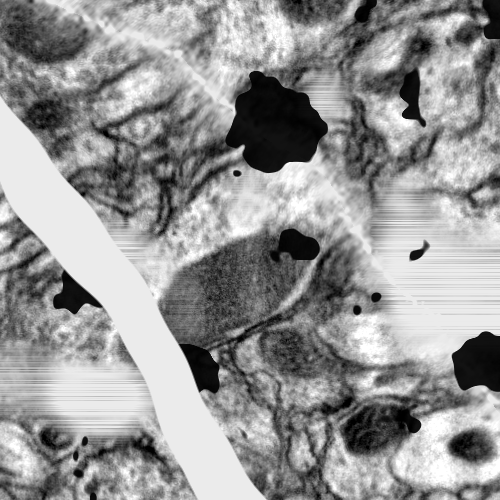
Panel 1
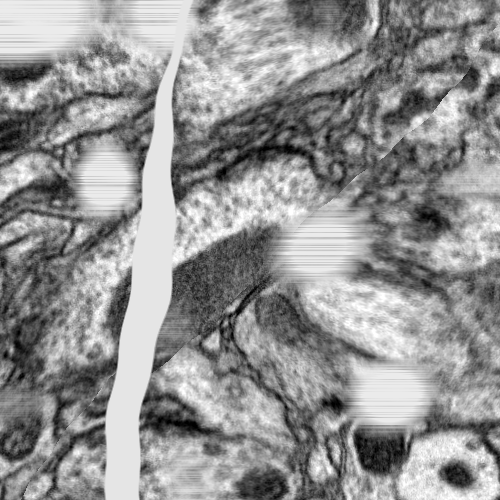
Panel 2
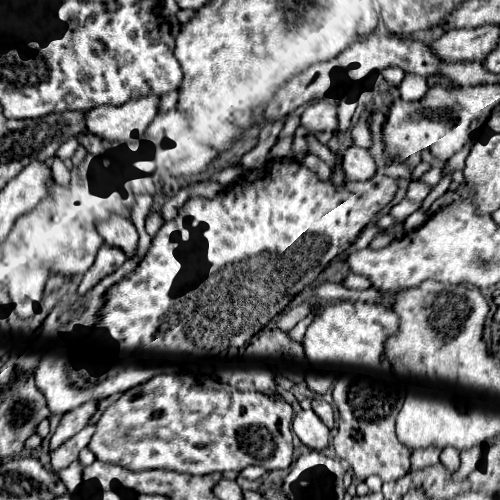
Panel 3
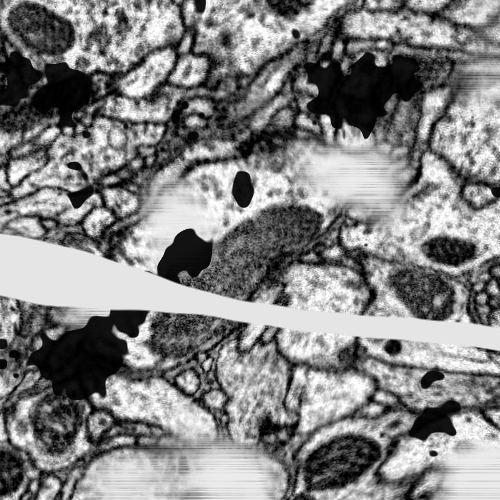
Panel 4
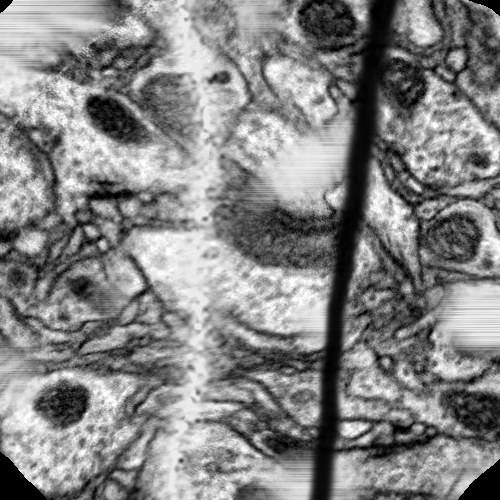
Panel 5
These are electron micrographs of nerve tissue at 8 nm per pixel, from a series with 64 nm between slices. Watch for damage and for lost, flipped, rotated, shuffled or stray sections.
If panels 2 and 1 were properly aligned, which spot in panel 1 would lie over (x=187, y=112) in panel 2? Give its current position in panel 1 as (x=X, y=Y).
(x=220, y=61)

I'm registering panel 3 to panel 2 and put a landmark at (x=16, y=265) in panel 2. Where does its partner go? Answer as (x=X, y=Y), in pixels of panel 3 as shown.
(x=22, y=309)

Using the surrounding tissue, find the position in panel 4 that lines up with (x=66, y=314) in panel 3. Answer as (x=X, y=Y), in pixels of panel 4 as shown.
(x=73, y=240)

